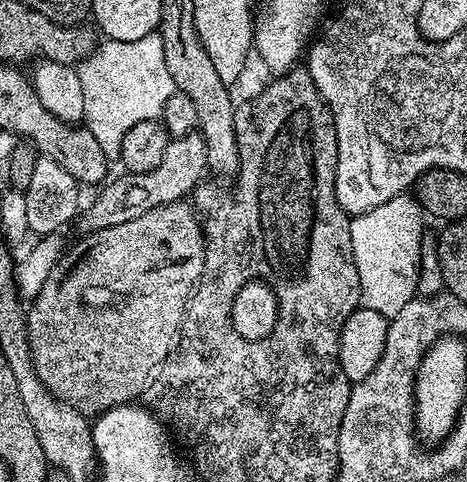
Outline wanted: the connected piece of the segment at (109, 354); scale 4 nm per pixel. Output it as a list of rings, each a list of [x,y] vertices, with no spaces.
[[[176,200],[173,204],[163,204],[154,210],[146,210],[146,214],[138,214],[138,218],[130,218],[130,222],[122,222],[122,226],[110,226],[106,230],[89,232],[79,237],[81,240],[72,249],[61,255],[59,262],[50,270],[50,278],[42,282],[42,290],[31,297],[26,308],[26,323],[28,326],[28,345],[34,362],[34,370],[38,378],[42,378],[44,385],[49,388],[62,402],[74,406],[89,418],[95,418],[101,412],[109,412],[123,404],[139,401],[147,393],[153,376],[167,360],[176,346],[180,334],[180,323],[184,320],[184,311],[192,293],[200,283],[200,275],[204,273],[204,233],[202,220],[194,209],[184,200]]]

